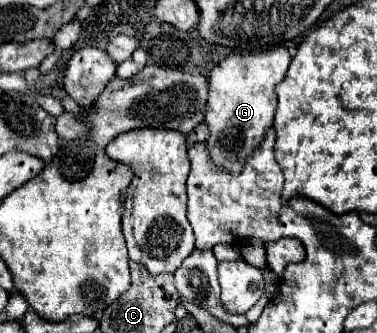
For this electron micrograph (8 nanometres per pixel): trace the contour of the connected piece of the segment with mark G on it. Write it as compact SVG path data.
M284 46L274 50L256 52L232 52L218 66L212 68L208 76L208 102L204 112L204 124L208 124L208 156L216 166L228 170L230 174L240 174L248 156L254 154L256 146L264 140L264 134L274 124L276 112L276 84L284 80L290 66L290 52Z

